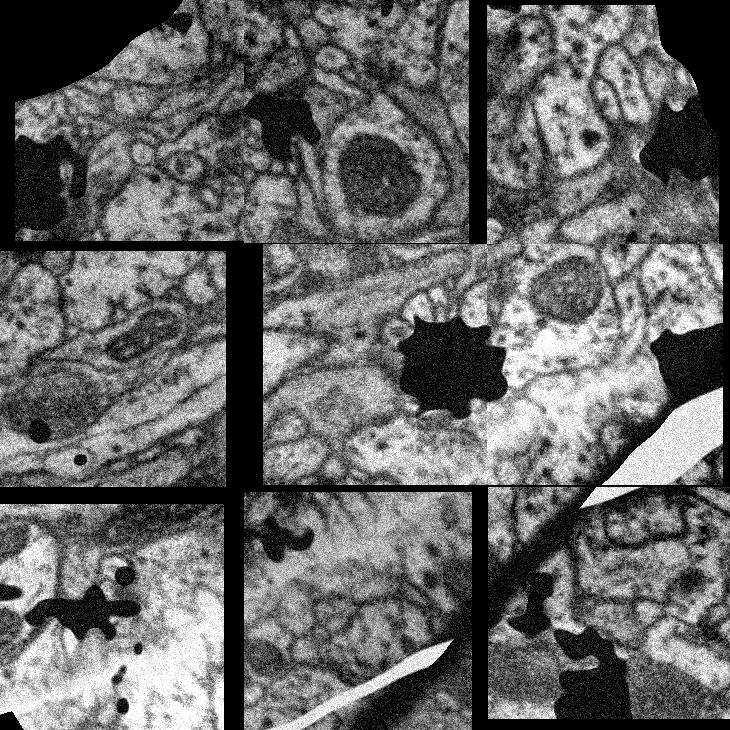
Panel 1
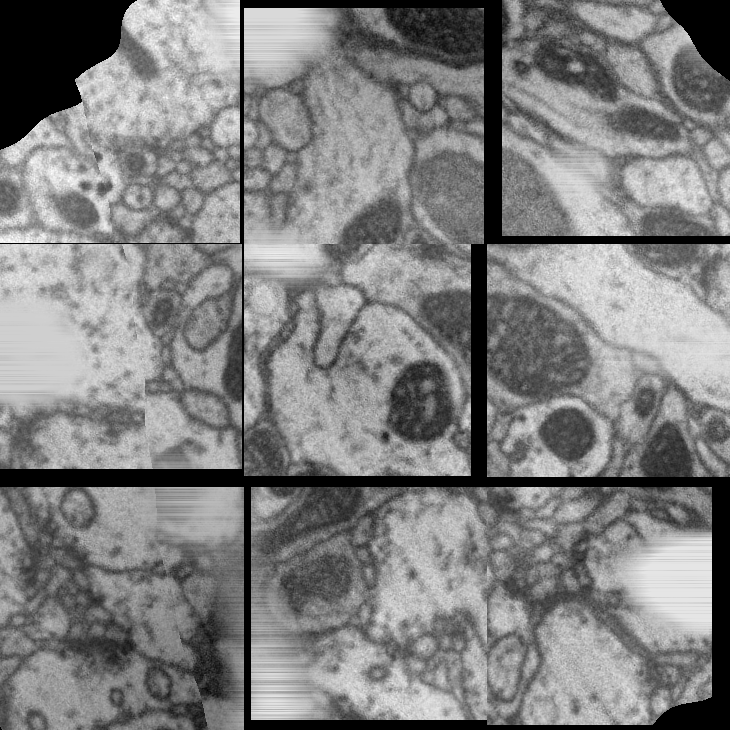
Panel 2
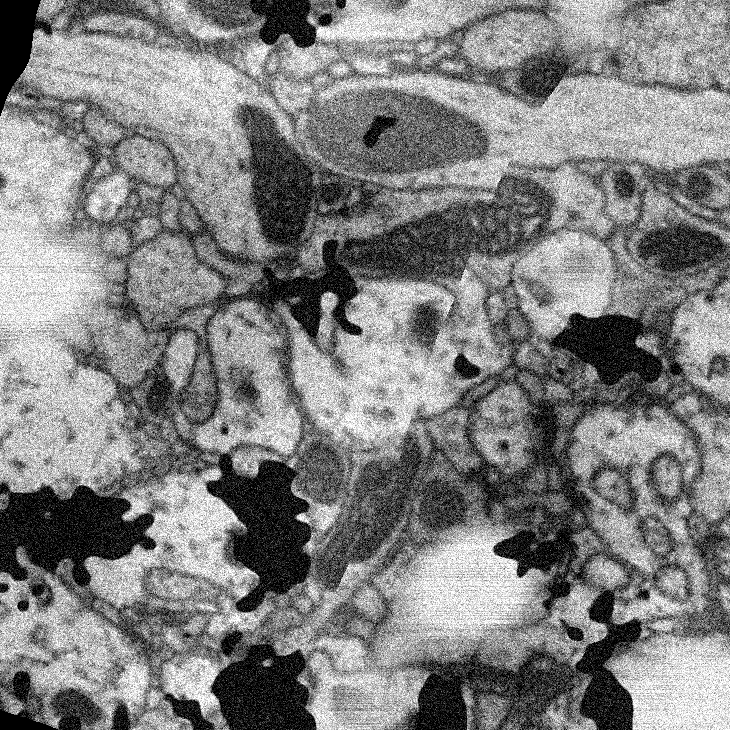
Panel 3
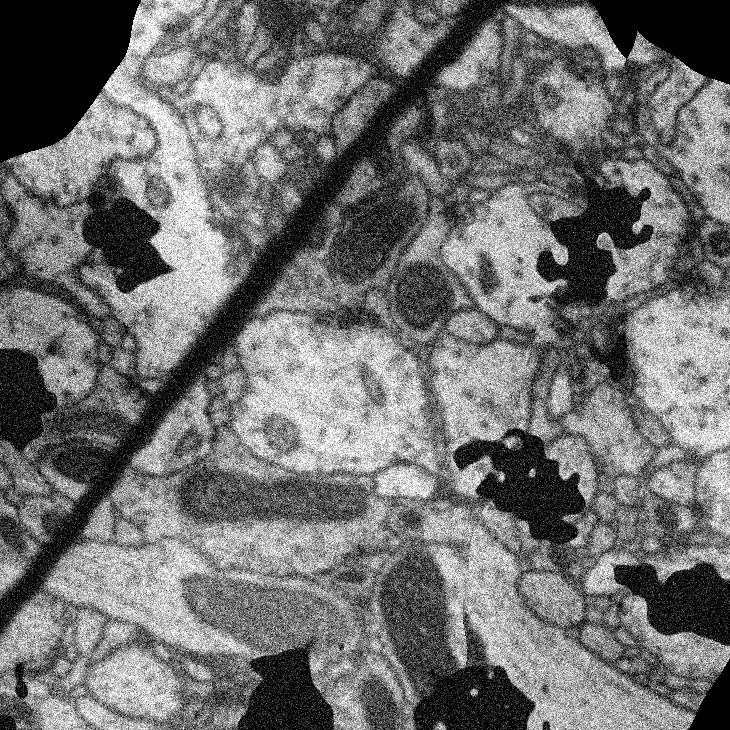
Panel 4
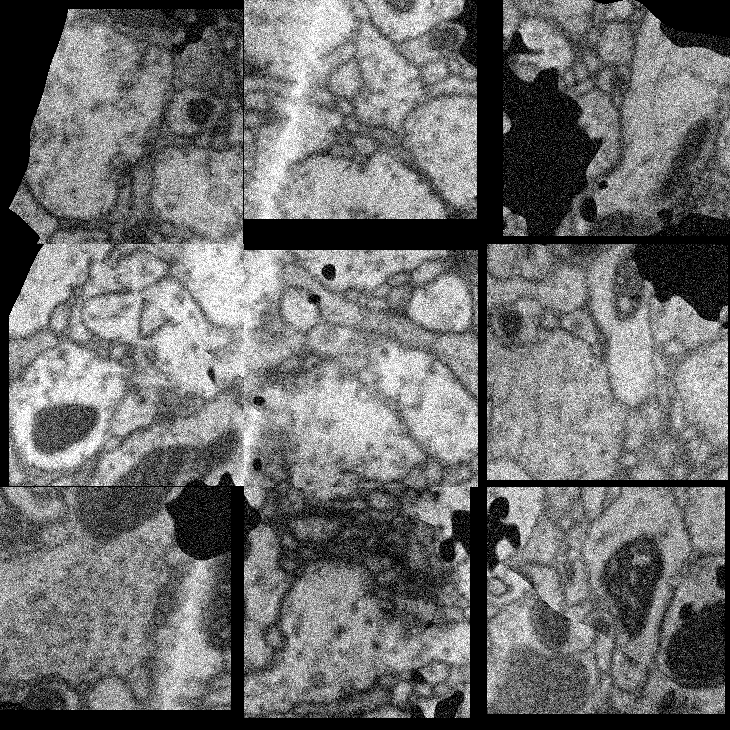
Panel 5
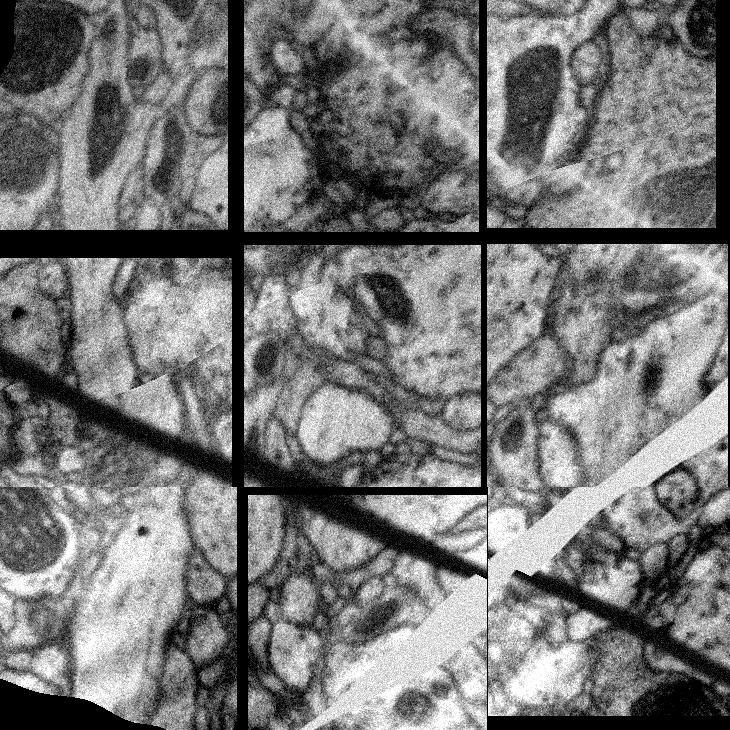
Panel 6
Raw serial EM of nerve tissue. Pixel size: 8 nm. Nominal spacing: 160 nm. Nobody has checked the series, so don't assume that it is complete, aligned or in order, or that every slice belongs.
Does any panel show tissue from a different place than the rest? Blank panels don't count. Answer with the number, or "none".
1

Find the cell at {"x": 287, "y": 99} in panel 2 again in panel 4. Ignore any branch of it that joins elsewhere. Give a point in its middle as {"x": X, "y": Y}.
{"x": 552, "y": 597}

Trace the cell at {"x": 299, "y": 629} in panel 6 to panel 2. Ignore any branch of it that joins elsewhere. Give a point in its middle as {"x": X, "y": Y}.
{"x": 234, "y": 124}

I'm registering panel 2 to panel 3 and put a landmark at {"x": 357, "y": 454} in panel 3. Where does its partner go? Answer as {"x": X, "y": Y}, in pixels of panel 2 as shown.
{"x": 293, "y": 464}

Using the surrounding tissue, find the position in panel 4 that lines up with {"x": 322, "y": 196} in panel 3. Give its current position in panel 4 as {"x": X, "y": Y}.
{"x": 370, "y": 578}

